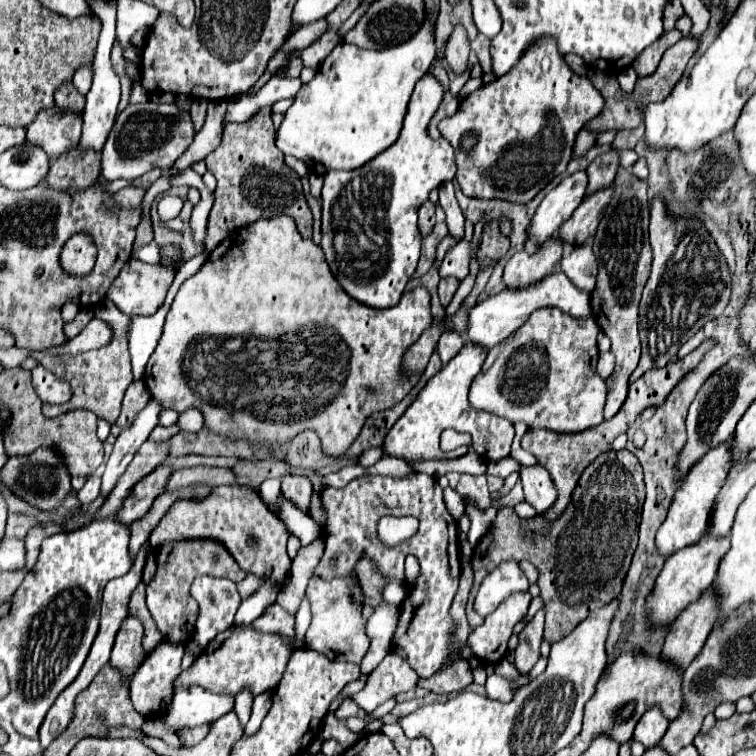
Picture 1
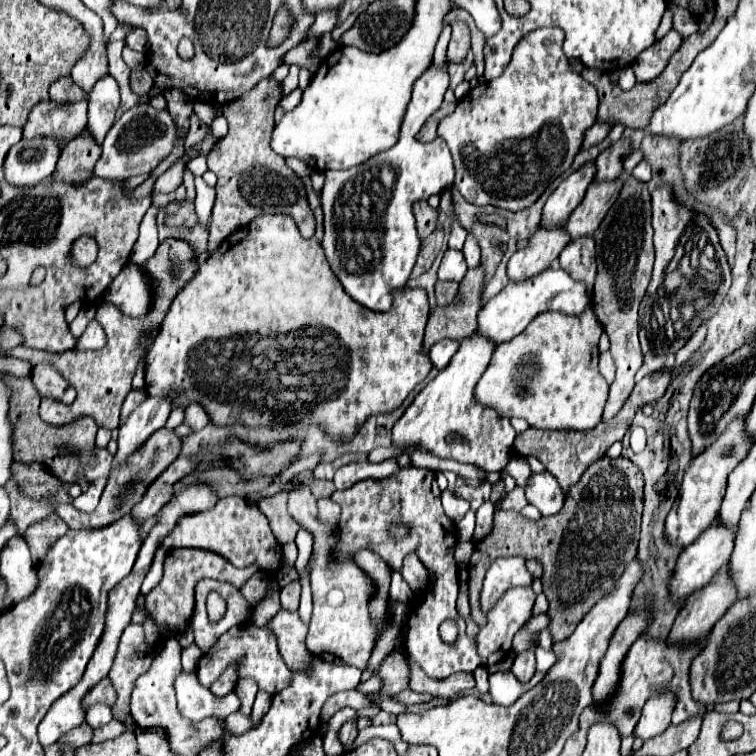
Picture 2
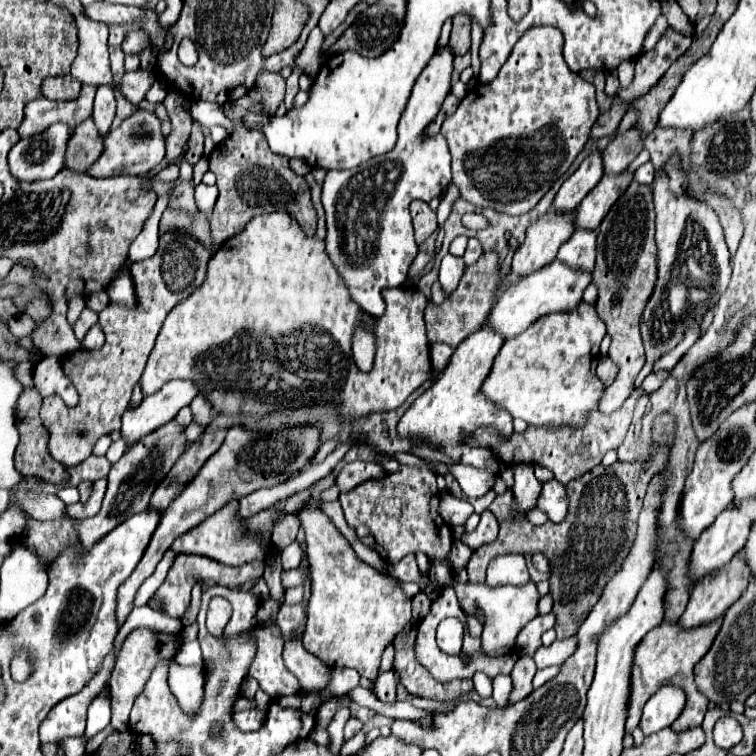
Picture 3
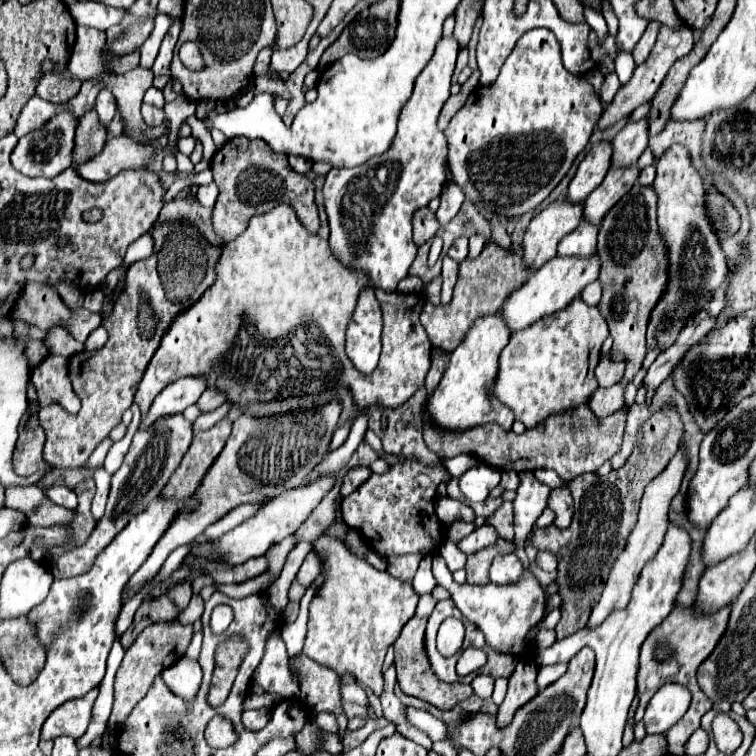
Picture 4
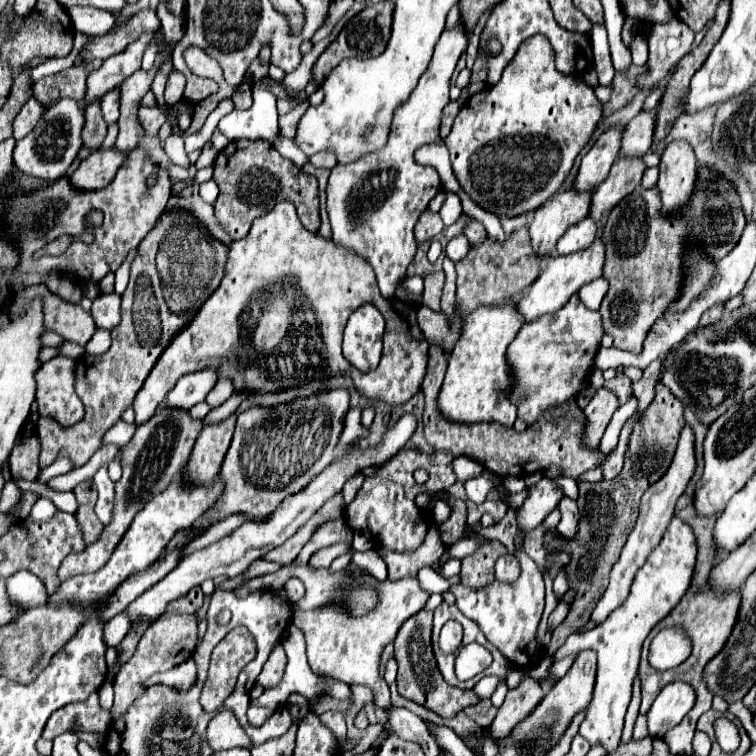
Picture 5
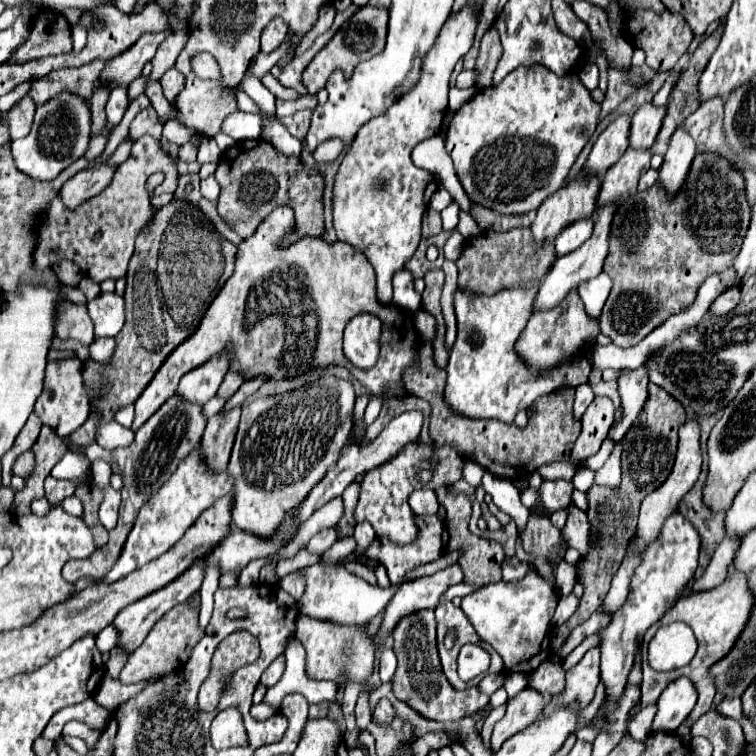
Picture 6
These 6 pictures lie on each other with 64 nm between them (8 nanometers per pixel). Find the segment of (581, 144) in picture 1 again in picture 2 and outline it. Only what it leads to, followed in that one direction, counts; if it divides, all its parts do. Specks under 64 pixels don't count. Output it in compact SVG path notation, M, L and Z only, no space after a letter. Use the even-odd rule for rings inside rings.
M594 124L592 128L588 128L588 130L586 130L586 134L584 134L582 150L588 150L590 146L600 144L600 142L606 138L606 134L608 134L608 130L610 130L610 128L612 128L610 124Z

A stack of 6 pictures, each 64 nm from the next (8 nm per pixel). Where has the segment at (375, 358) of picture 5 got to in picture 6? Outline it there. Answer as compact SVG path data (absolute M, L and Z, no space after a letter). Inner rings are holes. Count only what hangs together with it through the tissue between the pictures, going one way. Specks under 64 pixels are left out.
M364 312L354 316L344 330L344 356L360 370L370 370L376 366L380 356L380 334L382 320Z

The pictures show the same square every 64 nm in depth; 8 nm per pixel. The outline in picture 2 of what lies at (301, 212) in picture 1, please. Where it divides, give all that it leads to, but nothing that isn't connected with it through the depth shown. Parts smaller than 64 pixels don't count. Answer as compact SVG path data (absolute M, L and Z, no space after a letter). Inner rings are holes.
M264 78L256 88L248 90L234 102L224 104L224 116L228 118L228 134L216 142L208 154L208 168L218 176L216 202L208 224L208 252L212 254L220 242L234 230L250 224L264 214L288 214L296 220L304 238L314 236L314 214L306 200L302 180L290 170L282 156L270 148L270 136L274 130L274 108L282 98L280 82Z

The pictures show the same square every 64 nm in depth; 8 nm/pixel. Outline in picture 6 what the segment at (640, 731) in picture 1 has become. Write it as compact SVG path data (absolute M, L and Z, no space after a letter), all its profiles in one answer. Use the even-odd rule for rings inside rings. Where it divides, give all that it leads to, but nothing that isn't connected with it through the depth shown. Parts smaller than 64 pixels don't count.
M688 678L670 682L656 702L652 732L674 732L696 704L696 688Z

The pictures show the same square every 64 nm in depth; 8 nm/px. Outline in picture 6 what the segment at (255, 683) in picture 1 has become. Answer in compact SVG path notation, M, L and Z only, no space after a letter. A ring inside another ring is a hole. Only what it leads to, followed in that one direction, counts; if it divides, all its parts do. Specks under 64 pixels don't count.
M280 654L266 670L264 670L264 674L262 674L262 678L260 678L260 684L264 684L264 686L274 686L280 678L282 678L282 672L284 672L284 654Z

